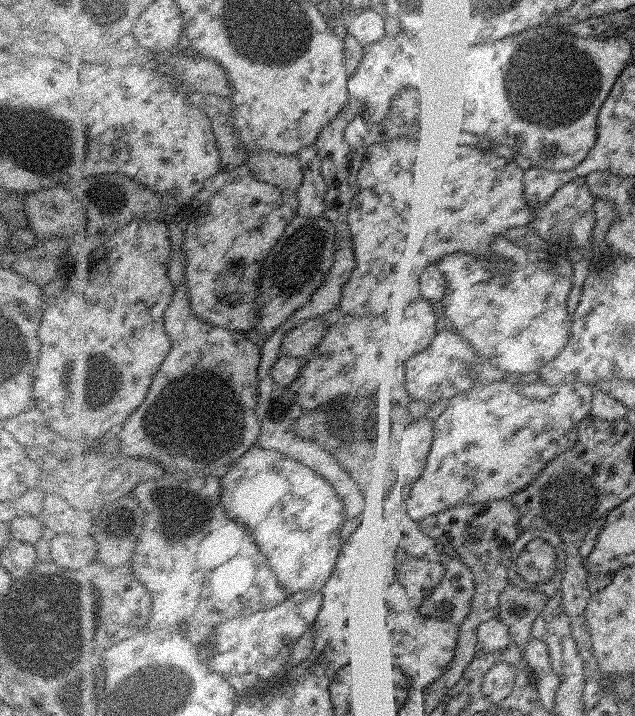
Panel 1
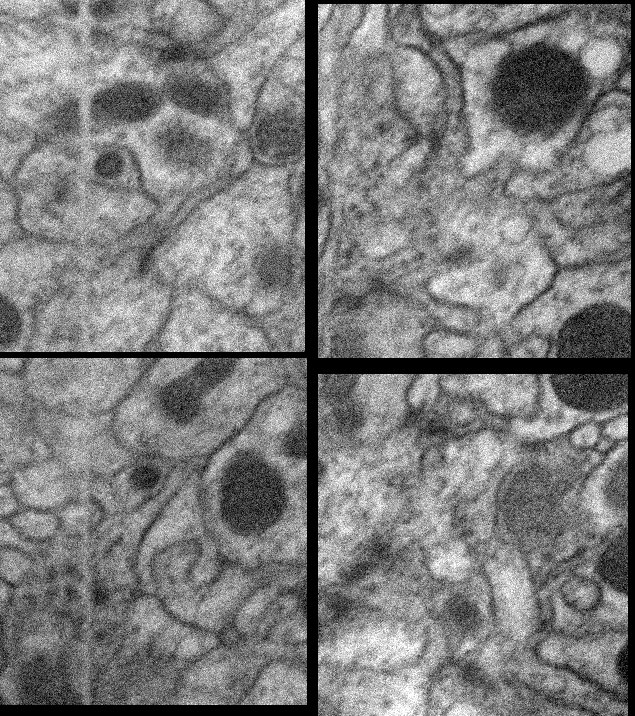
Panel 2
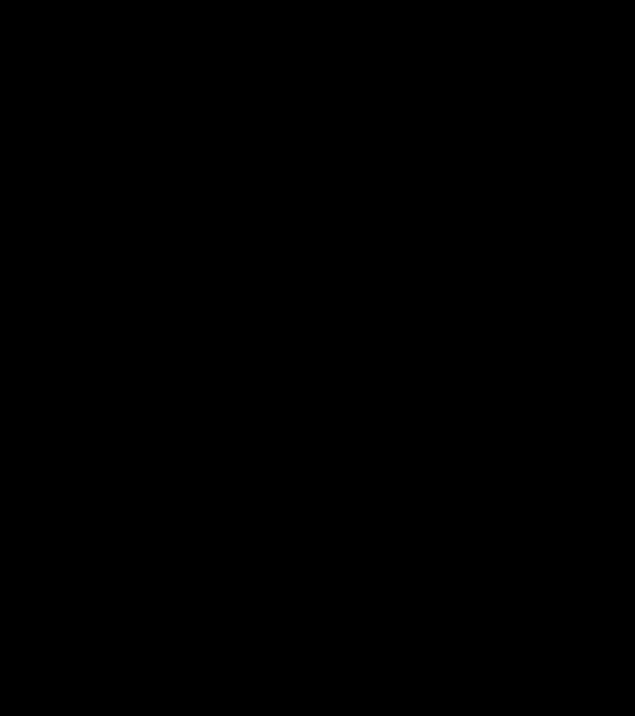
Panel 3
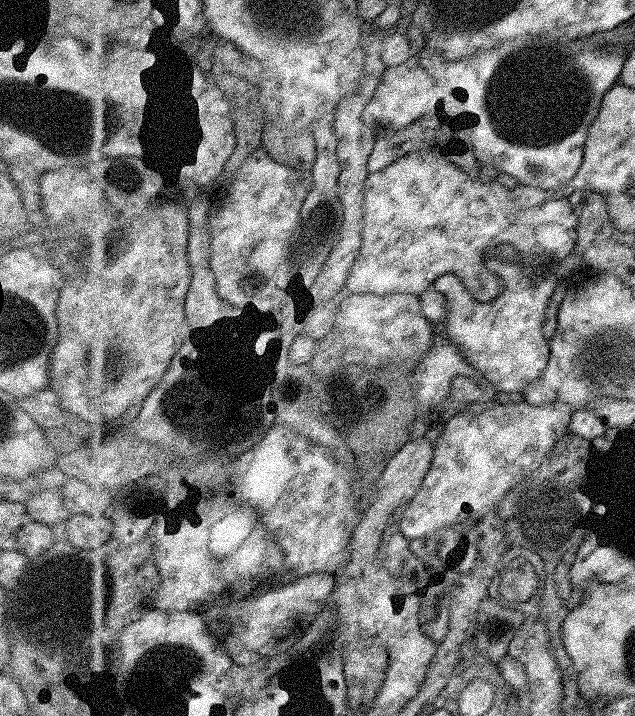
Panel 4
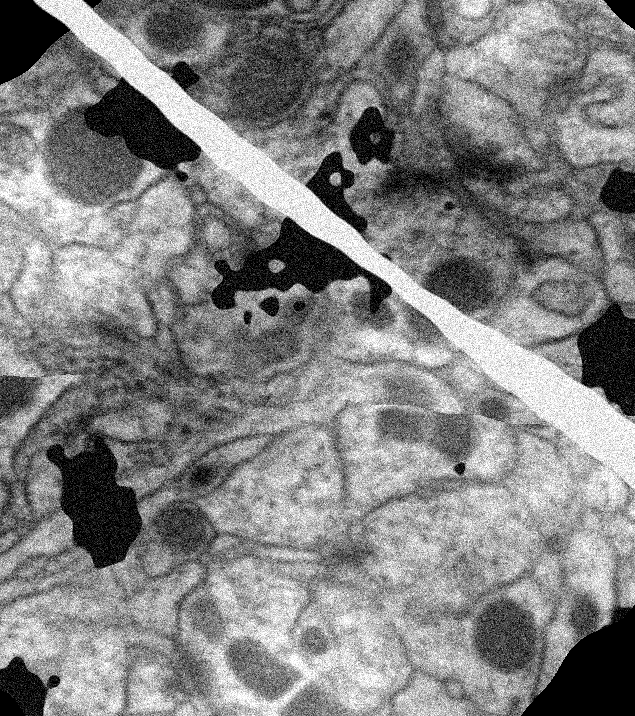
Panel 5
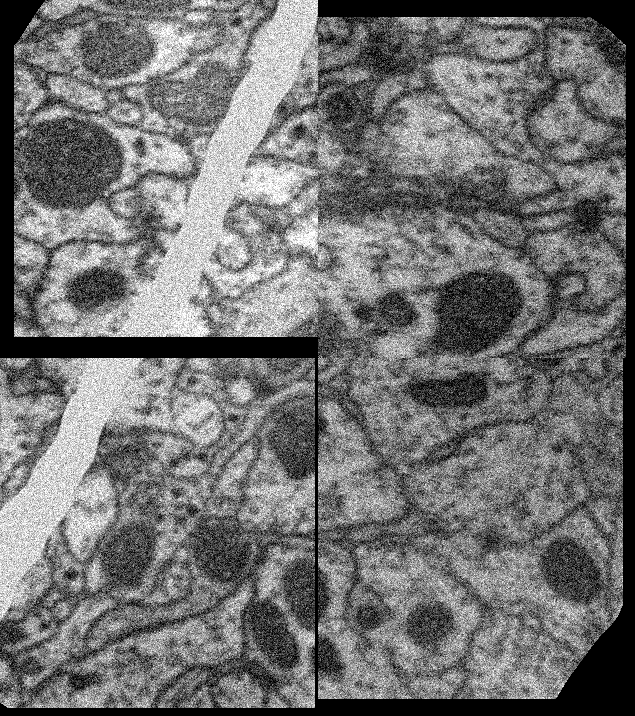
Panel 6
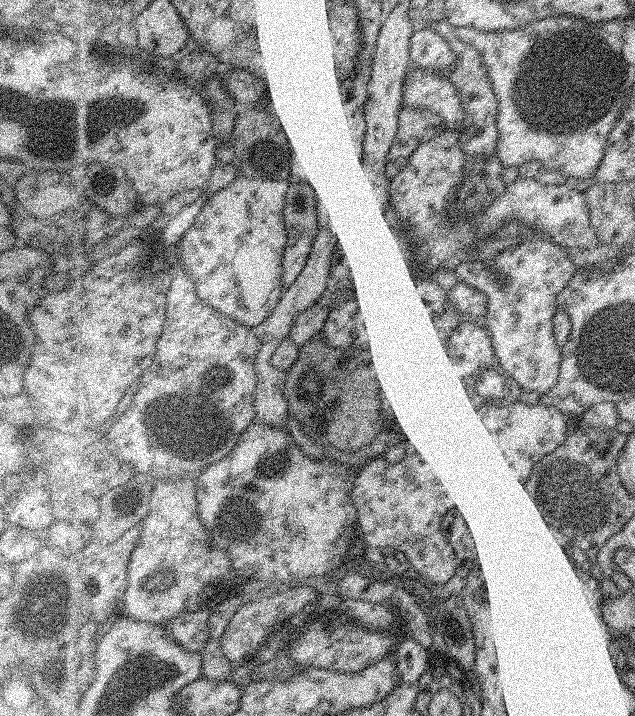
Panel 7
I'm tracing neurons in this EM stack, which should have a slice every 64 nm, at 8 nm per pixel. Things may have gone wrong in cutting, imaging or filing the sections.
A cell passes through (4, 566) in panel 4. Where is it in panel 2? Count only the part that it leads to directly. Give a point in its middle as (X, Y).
(15, 567)

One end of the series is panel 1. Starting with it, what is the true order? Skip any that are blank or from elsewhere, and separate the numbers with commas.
1, 4, 7, 5, 2, 6

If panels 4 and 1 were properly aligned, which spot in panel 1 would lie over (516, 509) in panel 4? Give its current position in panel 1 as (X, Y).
(534, 491)

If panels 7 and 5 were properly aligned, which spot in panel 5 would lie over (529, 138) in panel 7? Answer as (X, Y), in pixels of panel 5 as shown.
(8, 363)

